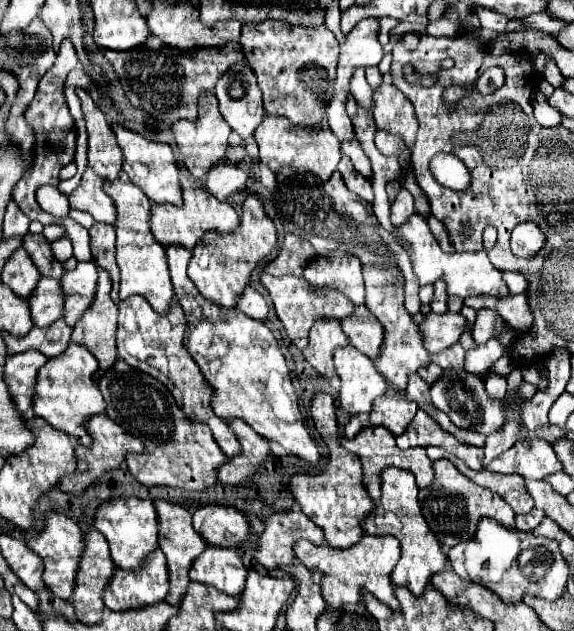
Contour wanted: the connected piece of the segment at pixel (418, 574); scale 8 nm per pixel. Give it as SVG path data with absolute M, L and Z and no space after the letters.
M388 467L380 475L380 487L382 487L380 503L374 507L374 511L370 511L370 515L366 515L366 519L362 521L362 529L368 535L394 535L400 541L402 557L392 569L390 579L394 585L402 585L420 597L428 585L428 577L436 571L446 569L448 559L440 551L438 539L432 535L420 513L418 487L414 475L398 467Z

